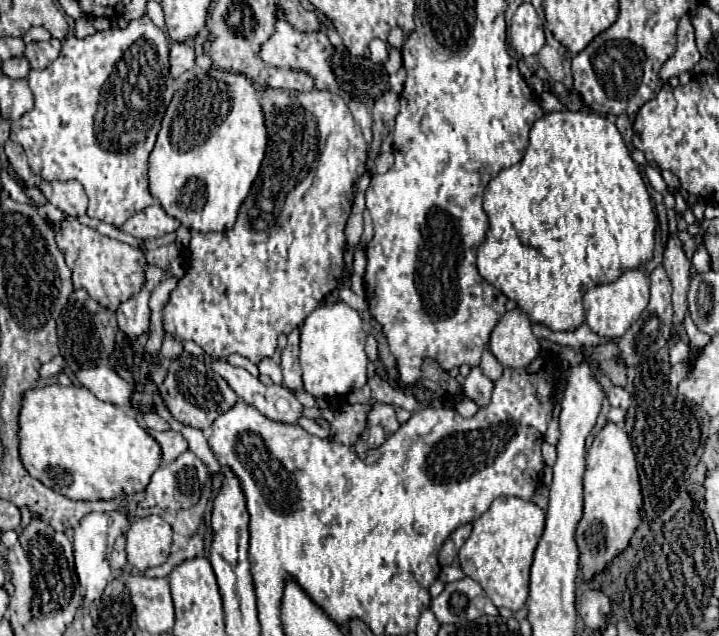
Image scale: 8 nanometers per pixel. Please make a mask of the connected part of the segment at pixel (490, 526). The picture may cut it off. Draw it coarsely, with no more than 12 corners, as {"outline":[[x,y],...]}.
{"outline":[[497,497],[459,551],[495,607],[519,611],[545,511]]}

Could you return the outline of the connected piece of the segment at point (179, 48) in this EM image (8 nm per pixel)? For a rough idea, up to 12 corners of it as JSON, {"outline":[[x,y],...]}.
{"outline":[[187,43],[171,45],[171,75],[195,65],[195,51]]}

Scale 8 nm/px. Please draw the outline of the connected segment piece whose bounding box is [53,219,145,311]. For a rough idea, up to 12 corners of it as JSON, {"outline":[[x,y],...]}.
{"outline":[[75,219],[53,225],[83,287],[115,311],[141,289],[141,251]]}

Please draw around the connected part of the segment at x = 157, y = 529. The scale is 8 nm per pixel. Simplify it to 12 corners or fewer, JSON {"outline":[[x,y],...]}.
{"outline":[[159,515],[125,533],[127,561],[139,571],[163,565],[171,527]]}

